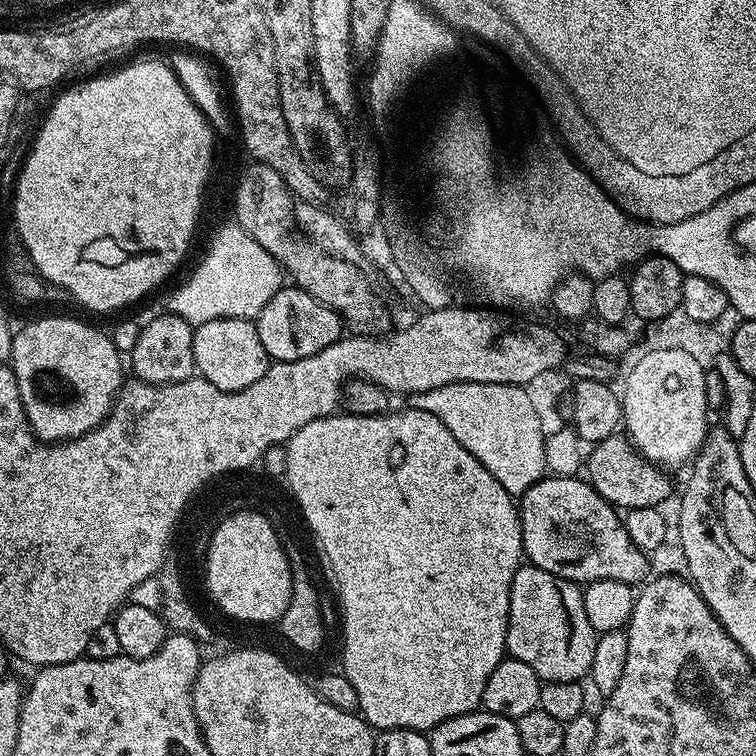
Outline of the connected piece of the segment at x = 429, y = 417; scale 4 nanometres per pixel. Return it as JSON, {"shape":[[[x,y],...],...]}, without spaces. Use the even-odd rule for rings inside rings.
{"shape":[[[411,406],[405,408],[405,412],[389,410],[378,416],[333,414],[306,422],[306,426],[295,432],[286,445],[286,483],[292,487],[295,507],[307,513],[302,524],[308,527],[316,543],[320,568],[324,571],[321,572],[322,579],[340,584],[344,596],[348,644],[342,650],[342,671],[346,678],[350,678],[358,694],[359,715],[376,730],[405,728],[428,734],[442,722],[467,712],[475,712],[481,707],[480,699],[482,690],[486,690],[486,678],[494,674],[494,666],[498,666],[506,656],[510,590],[514,574],[522,566],[525,555],[518,504],[502,486],[502,482],[498,482],[498,478],[494,478],[494,474],[490,474],[490,470],[486,470],[486,466],[482,466],[482,462],[478,462],[478,458],[474,458],[474,454],[470,454],[470,450],[466,450],[466,446],[462,446],[454,434],[450,434],[450,430],[446,430],[446,426],[434,418],[434,414]]]}

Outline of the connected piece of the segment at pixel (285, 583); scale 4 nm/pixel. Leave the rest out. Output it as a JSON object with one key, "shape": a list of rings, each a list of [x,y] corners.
{"shape":[[[242,513],[228,520],[212,545],[211,585],[207,595],[228,616],[236,620],[249,620],[252,624],[279,621],[290,606],[293,582],[285,541],[280,541],[273,521],[260,514]]]}

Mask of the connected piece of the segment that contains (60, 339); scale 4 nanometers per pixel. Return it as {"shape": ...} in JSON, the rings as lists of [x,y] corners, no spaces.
{"shape":[[[44,316],[41,320],[30,321],[21,332],[19,329],[12,337],[10,367],[16,375],[18,394],[36,439],[63,442],[94,431],[112,413],[112,405],[126,383],[126,364],[120,360],[123,360],[122,353],[116,349],[107,331],[99,332],[68,316]]]}

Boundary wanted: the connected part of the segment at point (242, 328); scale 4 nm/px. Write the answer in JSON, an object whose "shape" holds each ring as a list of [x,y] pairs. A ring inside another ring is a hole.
{"shape":[[[218,318],[210,322],[195,325],[192,330],[194,338],[194,362],[199,379],[218,386],[223,392],[241,392],[246,386],[254,386],[262,374],[266,374],[270,363],[266,346],[258,338],[255,323],[242,318]]]}

